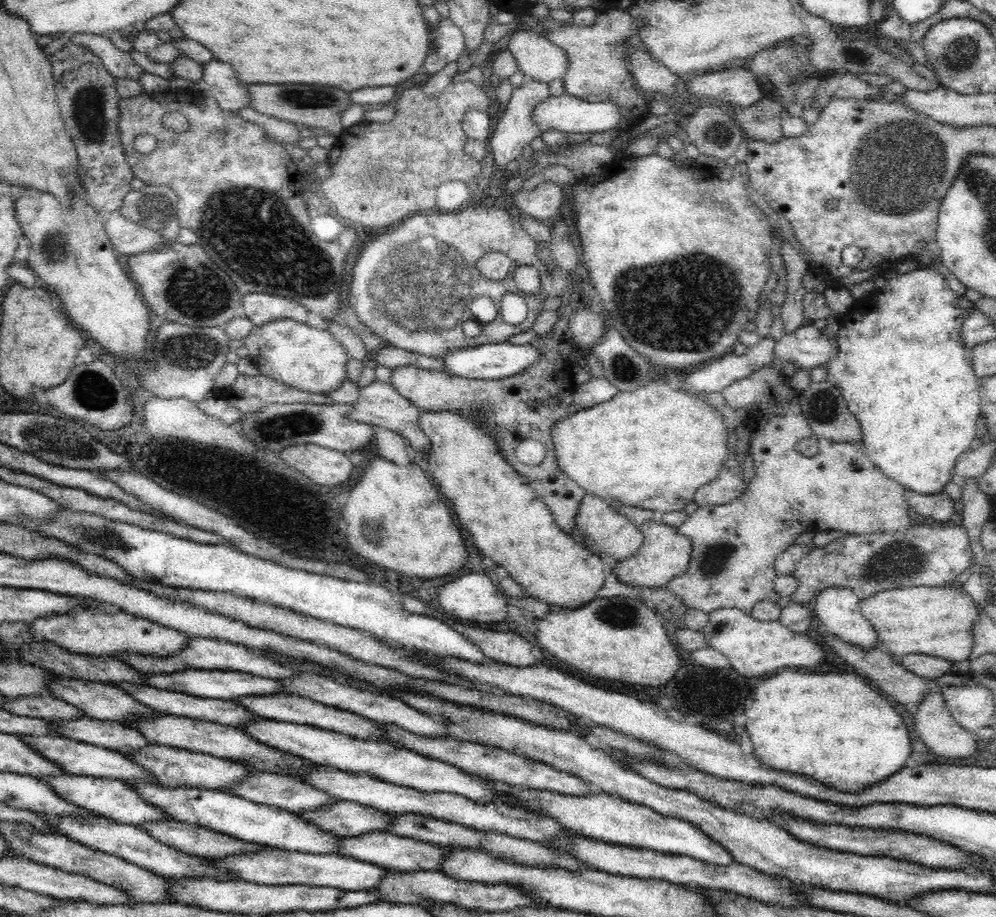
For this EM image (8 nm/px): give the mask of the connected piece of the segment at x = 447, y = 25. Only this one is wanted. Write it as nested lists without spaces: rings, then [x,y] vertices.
[[[442,18],[438,24],[427,23],[429,49],[423,62],[422,71],[433,75],[442,70],[449,62],[455,62],[466,49],[464,33],[450,18]]]

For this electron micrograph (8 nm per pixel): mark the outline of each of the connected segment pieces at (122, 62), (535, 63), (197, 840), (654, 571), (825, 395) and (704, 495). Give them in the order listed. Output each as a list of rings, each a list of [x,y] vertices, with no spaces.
[[[84,33],[73,34],[70,37],[76,46],[82,46],[98,56],[114,77],[137,80],[143,73],[142,68],[136,65],[128,51],[118,50],[110,36]]]
[[[516,29],[510,41],[507,45],[504,45],[504,49],[513,55],[522,74],[530,76],[532,81],[549,84],[556,78],[562,78],[568,66],[566,54],[558,46],[552,45],[542,34],[534,30]]]
[[[174,819],[173,821],[145,822],[140,825],[148,834],[151,834],[156,840],[194,856],[204,858],[223,859],[230,855],[241,855],[244,853],[255,853],[264,847],[264,844],[246,842],[238,838],[231,837],[228,834],[222,834],[206,827],[191,825]]]
[[[648,520],[637,530],[643,535],[642,544],[636,554],[611,566],[614,576],[623,584],[631,587],[651,588],[664,587],[672,578],[686,572],[690,560],[690,539],[684,538],[674,527]]]
[[[826,380],[811,382],[806,390],[799,391],[798,403],[800,403],[800,411],[802,411],[802,415],[812,431],[812,436],[818,439],[824,437],[834,442],[861,442],[860,423],[846,406],[842,393]]]
[[[721,469],[715,480],[707,482],[695,493],[693,502],[697,507],[706,505],[726,505],[742,497],[747,490],[743,476],[739,472]]]

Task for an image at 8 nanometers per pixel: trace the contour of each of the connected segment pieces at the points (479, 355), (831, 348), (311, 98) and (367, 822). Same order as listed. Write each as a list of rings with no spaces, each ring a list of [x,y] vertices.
[[[507,341],[498,343],[481,343],[480,345],[460,346],[454,350],[446,350],[442,354],[442,365],[448,374],[478,380],[494,380],[506,378],[512,374],[522,372],[524,368],[530,368],[534,362],[538,362],[540,352],[538,348],[530,345],[514,345]]]
[[[813,325],[801,326],[790,334],[785,333],[780,340],[777,340],[774,344],[772,362],[760,366],[756,371],[764,367],[776,366],[776,360],[780,360],[782,363],[796,363],[800,369],[810,369],[812,366],[820,366],[820,364],[826,365],[827,362],[830,362],[830,358],[834,358],[834,354],[838,354],[838,346],[834,342],[834,337],[828,338],[828,335],[824,335]]]
[[[246,84],[248,106],[268,117],[274,117],[297,126],[302,124],[310,128],[322,128],[330,134],[340,135],[342,112],[350,106],[350,96],[346,90],[334,86],[316,86],[316,84]]]
[[[338,800],[329,807],[301,812],[300,815],[304,820],[342,837],[390,831],[391,827],[388,812],[344,800]]]

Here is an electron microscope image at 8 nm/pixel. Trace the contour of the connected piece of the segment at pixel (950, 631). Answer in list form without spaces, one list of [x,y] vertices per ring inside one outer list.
[[[906,586],[881,590],[860,603],[862,616],[874,627],[877,646],[890,656],[934,655],[951,663],[969,658],[972,622],[978,618],[973,599],[963,590],[946,587]]]

